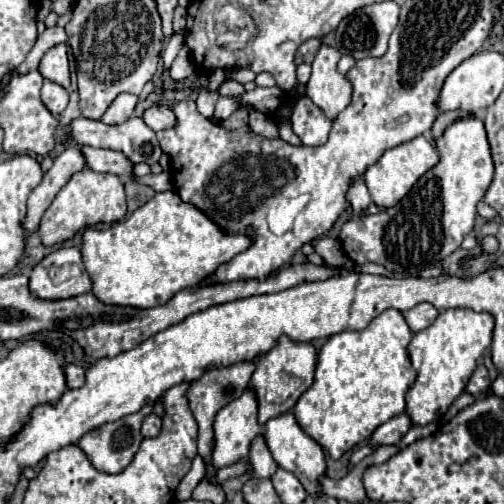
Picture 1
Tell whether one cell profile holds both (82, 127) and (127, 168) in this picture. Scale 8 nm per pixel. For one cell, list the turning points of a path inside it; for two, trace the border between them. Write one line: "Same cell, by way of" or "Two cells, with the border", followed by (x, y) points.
Two cells, with the border (79, 147), (88, 146), (120, 150), (136, 165)

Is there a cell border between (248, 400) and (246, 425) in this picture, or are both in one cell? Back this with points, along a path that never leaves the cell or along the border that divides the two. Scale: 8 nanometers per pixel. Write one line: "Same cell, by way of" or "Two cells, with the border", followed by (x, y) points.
Same cell, by way of (239, 417)

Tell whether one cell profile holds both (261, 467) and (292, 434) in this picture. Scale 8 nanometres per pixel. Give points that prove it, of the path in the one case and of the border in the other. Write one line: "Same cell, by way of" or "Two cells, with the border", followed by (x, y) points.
Two cells, with the border (262, 434), (263, 438), (265, 439), (265, 442), (267, 443), (267, 448), (269, 448), (269, 452), (271, 452), (273, 460), (277, 462), (278, 467)

